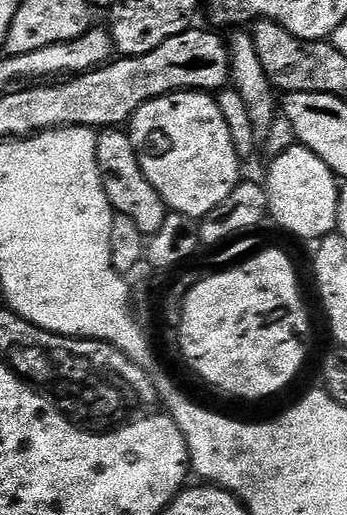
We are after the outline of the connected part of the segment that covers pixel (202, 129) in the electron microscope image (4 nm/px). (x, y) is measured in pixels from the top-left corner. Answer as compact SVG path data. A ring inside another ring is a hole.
M178 90L175 94L165 94L148 100L134 113L128 123L128 133L136 148L140 168L144 176L160 192L167 207L175 214L183 214L195 220L201 220L205 214L212 212L235 188L238 187L240 159L232 144L228 124L224 124L224 112L220 112L217 97L213 93L201 90Z

